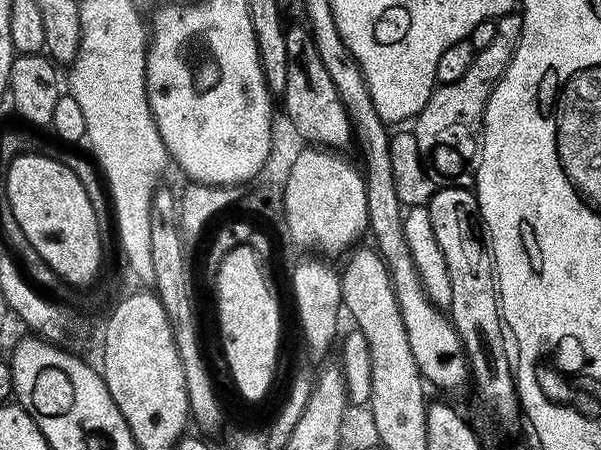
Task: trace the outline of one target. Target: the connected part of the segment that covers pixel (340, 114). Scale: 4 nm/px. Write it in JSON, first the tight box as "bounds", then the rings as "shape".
{"bounds":[282,26,354,149],"shape":[[[289,26],[287,28],[286,53],[288,54],[288,72],[286,73],[286,89],[282,96],[284,111],[292,122],[292,127],[305,139],[308,145],[323,145],[328,149],[340,149],[354,139],[352,121],[342,105],[342,97],[338,97],[338,89],[334,89],[334,81],[330,81],[330,73],[326,73],[326,65],[318,57],[318,49],[314,49],[312,34],[307,26]]]}

